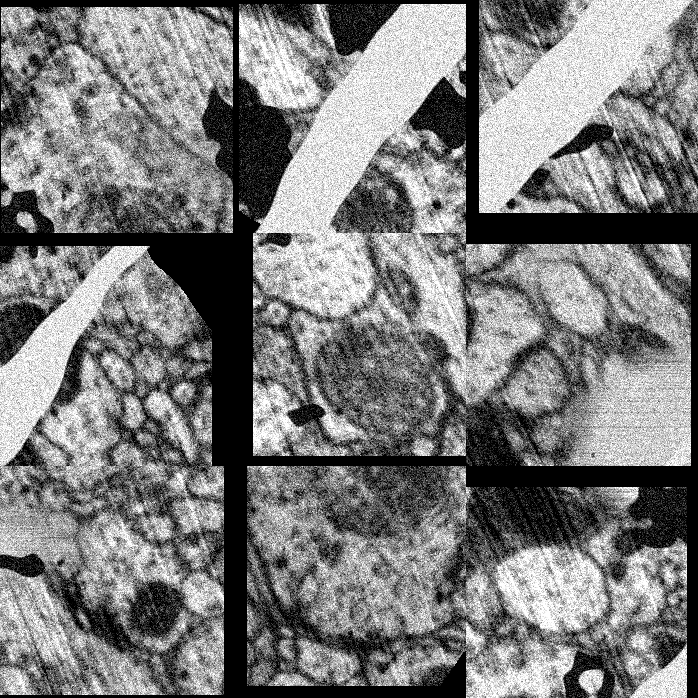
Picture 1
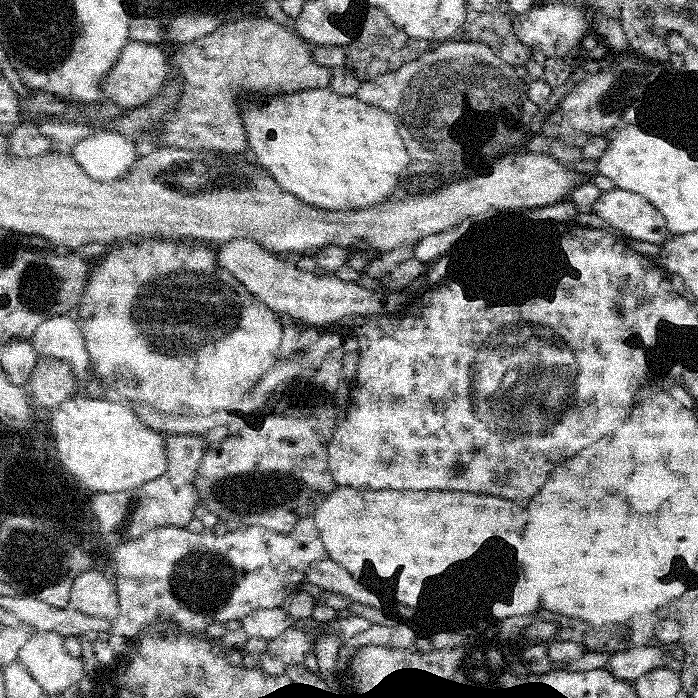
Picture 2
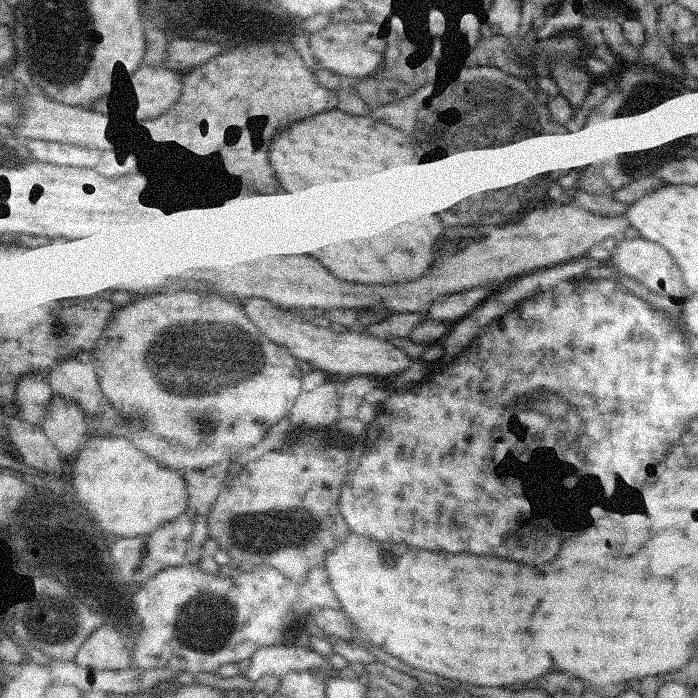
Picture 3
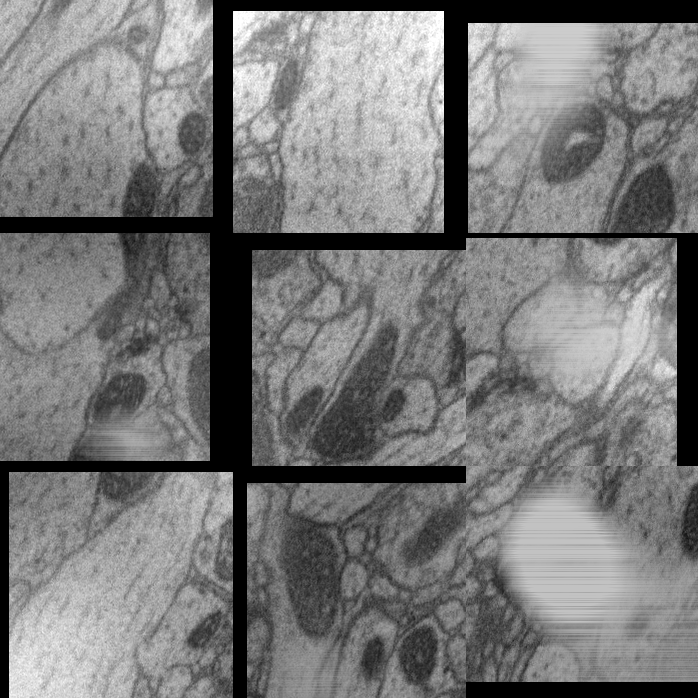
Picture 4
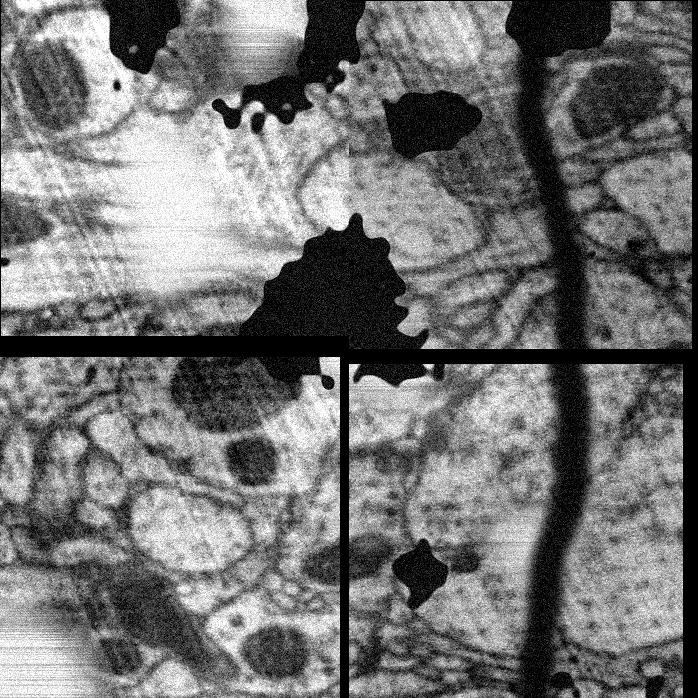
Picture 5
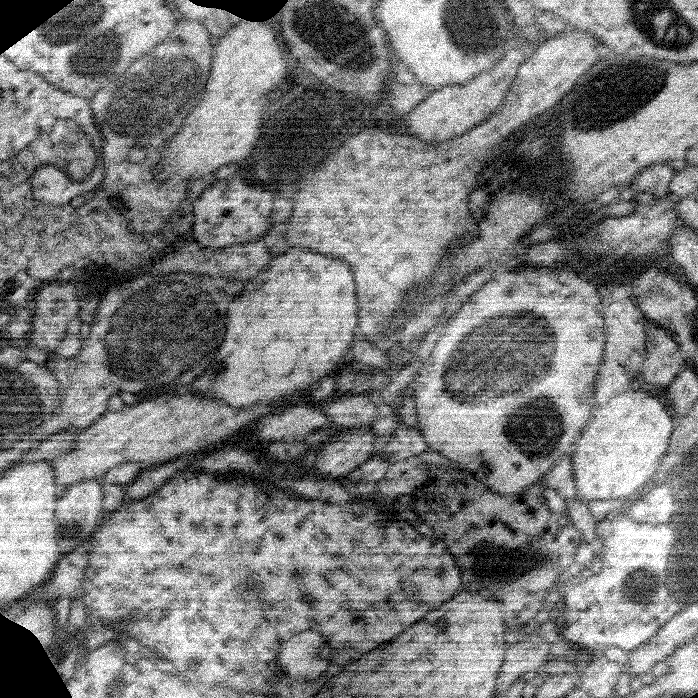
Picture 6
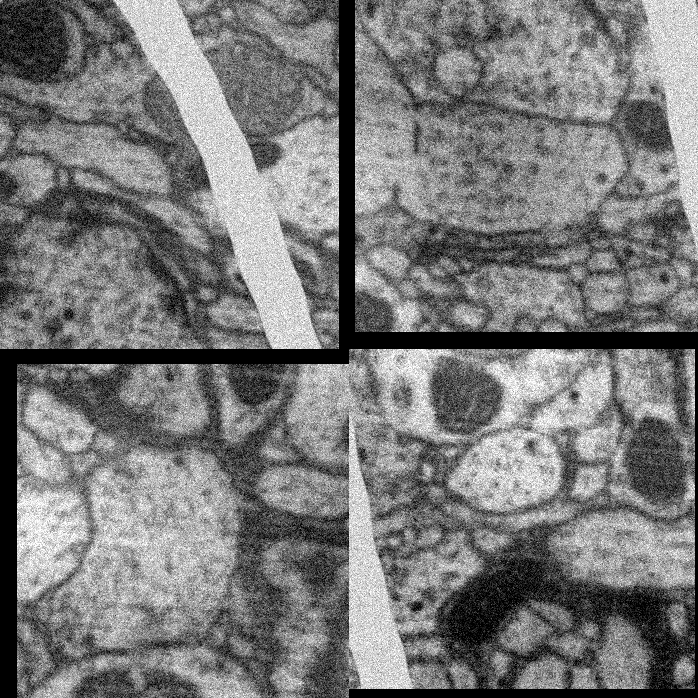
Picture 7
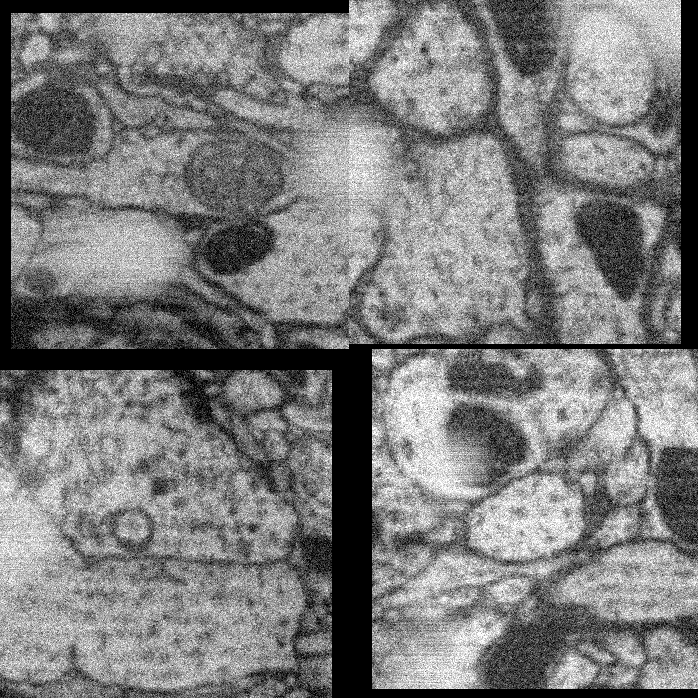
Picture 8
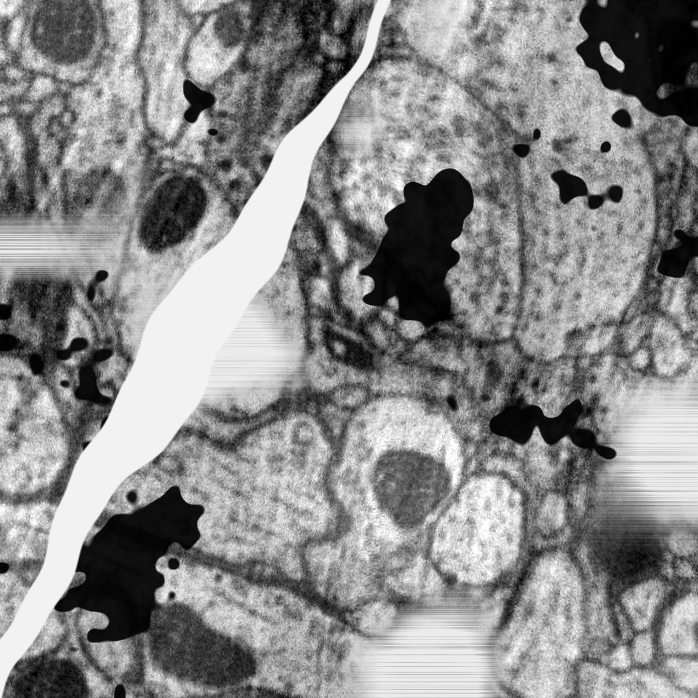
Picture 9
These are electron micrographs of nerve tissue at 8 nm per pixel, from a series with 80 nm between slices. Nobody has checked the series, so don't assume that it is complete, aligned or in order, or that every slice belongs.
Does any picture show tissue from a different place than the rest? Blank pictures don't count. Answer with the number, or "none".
4

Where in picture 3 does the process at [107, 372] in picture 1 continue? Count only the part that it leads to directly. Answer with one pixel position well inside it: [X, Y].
[280, 661]

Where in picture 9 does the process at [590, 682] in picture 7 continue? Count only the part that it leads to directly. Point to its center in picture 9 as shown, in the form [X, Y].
[688, 672]

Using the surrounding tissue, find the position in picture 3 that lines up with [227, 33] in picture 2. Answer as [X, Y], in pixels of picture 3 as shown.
[247, 53]

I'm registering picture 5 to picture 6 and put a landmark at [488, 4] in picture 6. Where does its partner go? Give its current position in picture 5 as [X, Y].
[26, 79]

